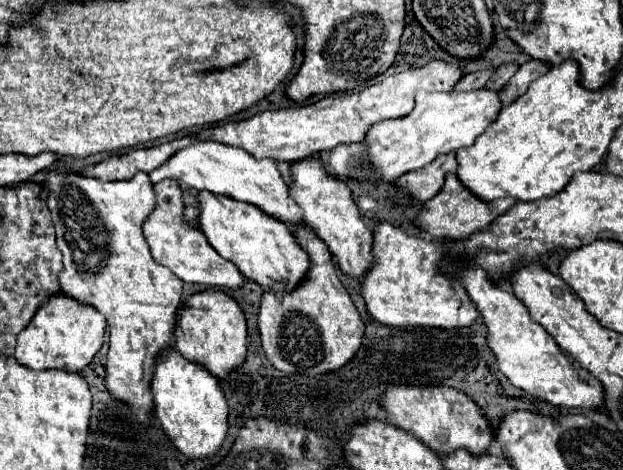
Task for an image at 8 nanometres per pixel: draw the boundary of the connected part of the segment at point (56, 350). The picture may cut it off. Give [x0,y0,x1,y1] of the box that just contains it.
[16,293,106,373]

